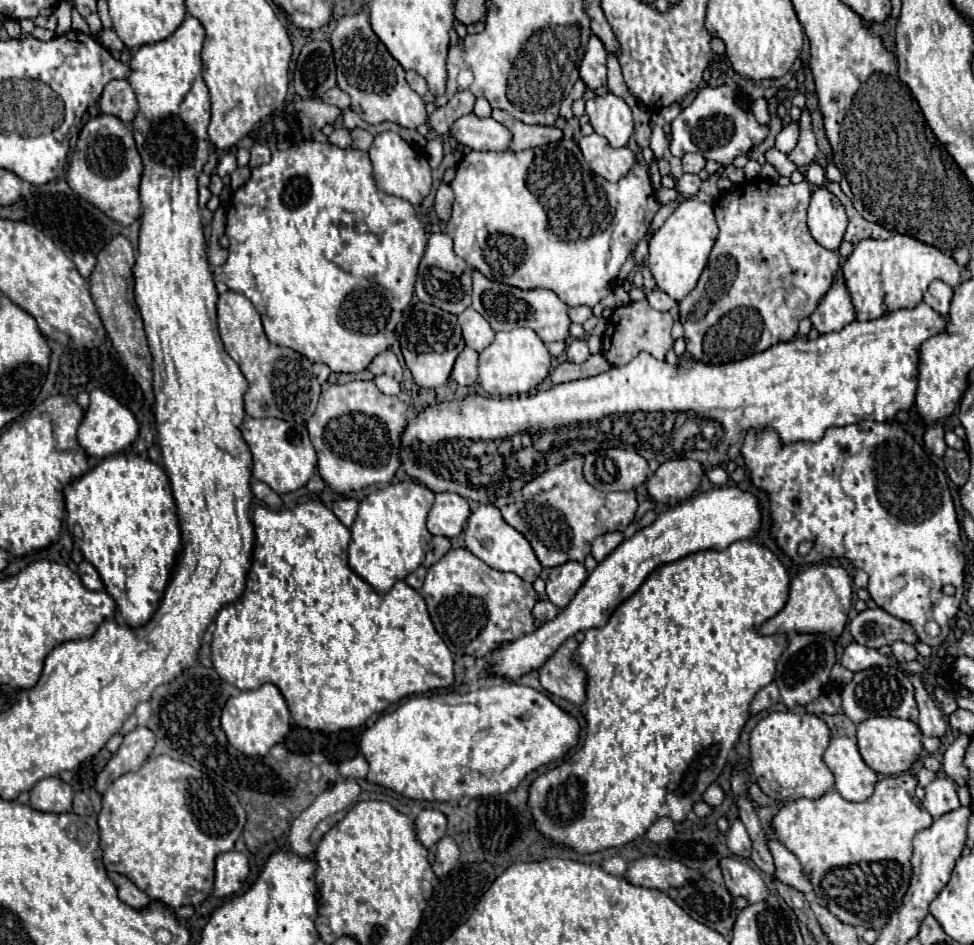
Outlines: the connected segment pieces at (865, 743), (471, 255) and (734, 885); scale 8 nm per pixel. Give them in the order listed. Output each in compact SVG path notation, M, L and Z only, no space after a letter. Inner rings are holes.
M871 717L857 727L857 745L865 763L879 775L899 775L911 767L921 753L921 731L913 721L897 717Z
M567 139L525 149L521 153L467 151L457 165L455 179L451 181L455 201L453 215L447 223L447 235L455 241L455 253L487 279L517 289L551 289L569 307L595 307L613 291L617 271L629 255L635 253L639 241L649 229L649 223L661 209L661 203L657 203L653 195L645 165L635 165L631 177L625 177L619 183L609 183L597 173L581 167L581 159L583 155L579 145ZM513 239L519 239L525 247L513 247Z
M723 859L721 871L725 885L733 897L743 897L749 903L761 903L767 899L769 891L765 887L765 881L757 869L751 865L737 861L737 859Z

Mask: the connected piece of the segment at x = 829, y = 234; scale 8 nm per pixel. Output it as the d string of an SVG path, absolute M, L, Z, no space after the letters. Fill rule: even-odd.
M819 187L811 195L807 211L807 227L811 237L825 249L837 251L847 229L847 215L839 199L825 187Z

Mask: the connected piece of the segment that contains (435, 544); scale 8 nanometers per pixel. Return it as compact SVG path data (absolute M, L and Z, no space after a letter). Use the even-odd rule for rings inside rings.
M434 536L431 541L431 548L432 551L426 553L425 560L422 564L427 569L438 562L451 549L451 541L447 537Z

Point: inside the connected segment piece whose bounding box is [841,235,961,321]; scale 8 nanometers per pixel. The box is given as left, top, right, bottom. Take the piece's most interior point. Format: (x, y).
(869, 270)

